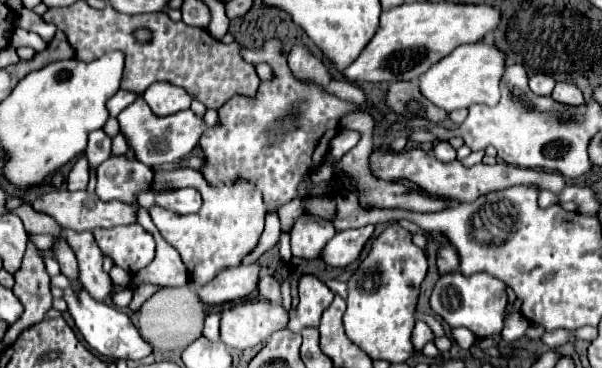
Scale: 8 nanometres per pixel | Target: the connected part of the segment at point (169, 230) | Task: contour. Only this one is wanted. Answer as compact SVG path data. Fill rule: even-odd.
M177 169L155 173L152 187L159 192L195 187L203 197L203 206L195 214L181 216L159 206L153 206L149 210L163 240L169 242L181 254L189 278L199 286L209 284L221 270L239 266L243 258L255 250L263 234L265 206L263 196L259 194L259 190L255 190L255 186L251 186L251 182L235 182L233 186L213 188L207 186L207 181L199 174L199 170Z

